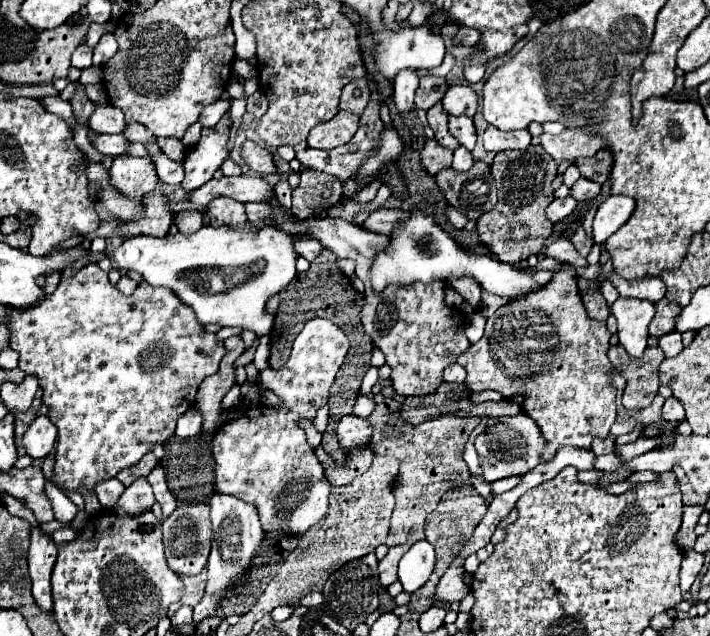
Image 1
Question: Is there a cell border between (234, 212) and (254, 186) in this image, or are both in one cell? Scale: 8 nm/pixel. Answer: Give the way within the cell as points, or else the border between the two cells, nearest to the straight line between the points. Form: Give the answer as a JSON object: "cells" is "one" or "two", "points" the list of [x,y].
{"cells":"two","points":[[206,208],[211,203],[211,200],[214,200],[217,196],[230,196],[232,199],[238,200],[239,202],[242,202],[245,205]]}

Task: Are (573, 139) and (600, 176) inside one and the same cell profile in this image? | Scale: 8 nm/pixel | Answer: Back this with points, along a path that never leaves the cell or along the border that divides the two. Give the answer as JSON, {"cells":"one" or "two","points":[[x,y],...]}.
{"cells":"two","points":[[574,163],[574,161],[578,160],[580,157],[588,158],[591,156],[595,156],[595,154],[599,150],[605,148]]}

